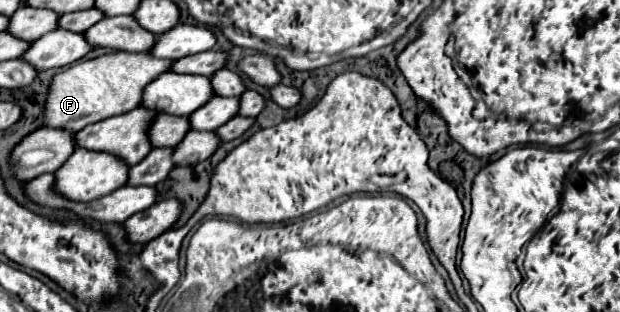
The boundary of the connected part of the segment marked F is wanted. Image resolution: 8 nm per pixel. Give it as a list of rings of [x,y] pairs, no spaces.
[[[113,51],[95,59],[79,61],[69,69],[53,75],[49,93],[43,107],[41,127],[79,131],[91,123],[123,115],[135,109],[141,101],[141,93],[147,83],[151,83],[159,73],[169,71],[173,61],[155,59],[147,53],[125,53]]]

